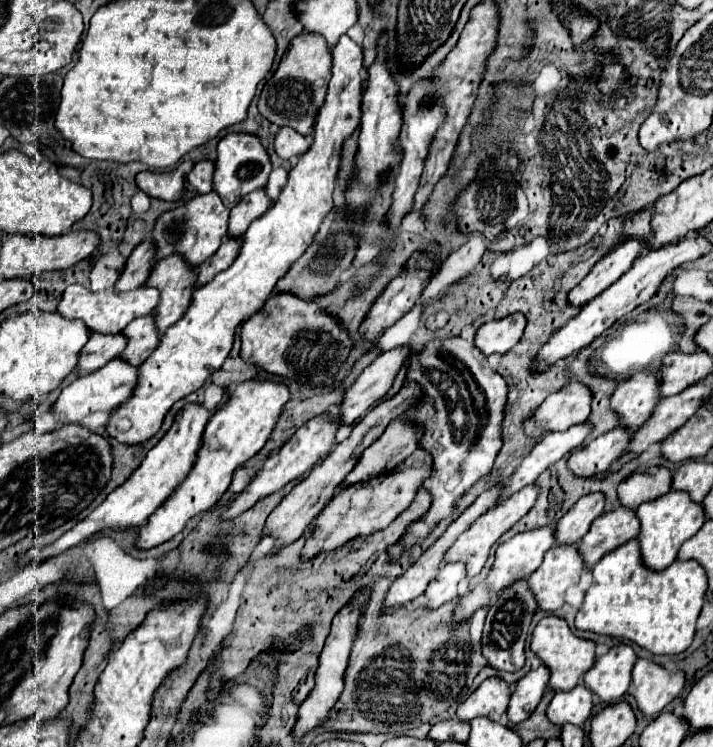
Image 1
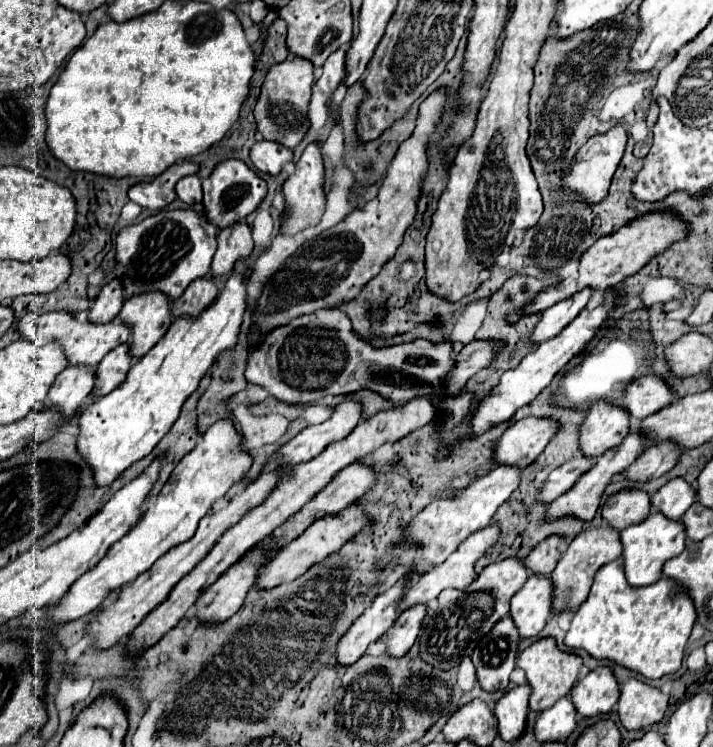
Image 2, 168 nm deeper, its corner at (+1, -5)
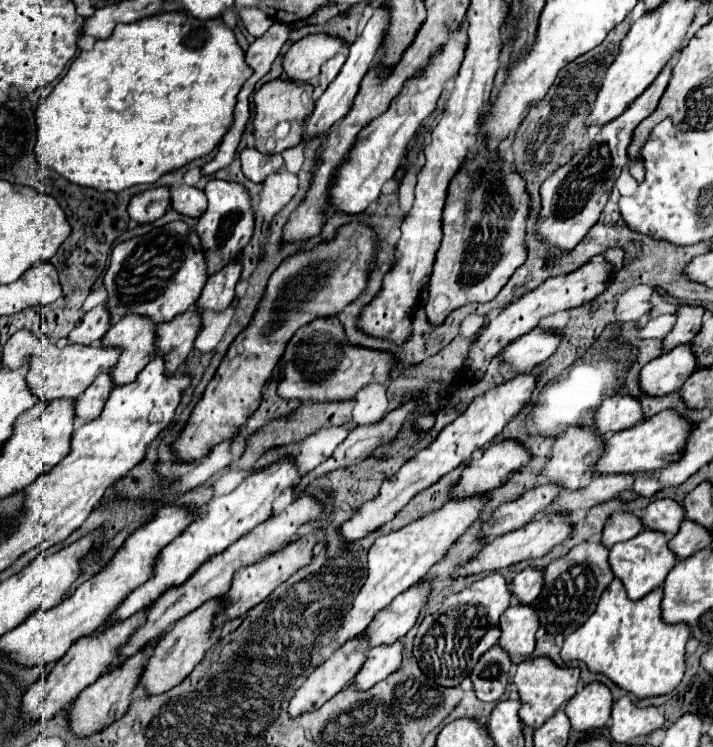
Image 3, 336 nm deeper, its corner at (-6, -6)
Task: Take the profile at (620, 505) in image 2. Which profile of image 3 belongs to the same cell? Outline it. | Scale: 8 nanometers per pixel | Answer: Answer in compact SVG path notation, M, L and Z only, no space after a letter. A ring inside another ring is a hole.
M614 513L606 525L604 525L604 531L602 531L602 545L606 547L612 547L620 541L628 541L632 537L636 537L640 531L642 531L642 523L638 517L634 517L632 513Z

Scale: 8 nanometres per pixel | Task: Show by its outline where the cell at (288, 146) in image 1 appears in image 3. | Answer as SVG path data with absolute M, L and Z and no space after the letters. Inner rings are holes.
M242 149L240 151L240 161L242 161L242 173L246 179L254 183L262 183L270 173L276 173L282 165L284 159L282 155L264 155L256 149Z

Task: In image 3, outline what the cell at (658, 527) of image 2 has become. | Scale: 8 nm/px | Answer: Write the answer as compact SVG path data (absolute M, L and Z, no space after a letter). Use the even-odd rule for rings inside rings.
M648 529L648 531L638 533L630 541L616 543L614 547L610 547L608 563L610 563L610 569L612 569L614 577L622 581L622 585L624 585L624 589L628 593L628 599L638 601L638 599L642 599L644 595L648 595L650 591L658 589L664 583L668 571L676 563L676 557L668 549L668 537L664 533L658 533L658 531L650 531Z

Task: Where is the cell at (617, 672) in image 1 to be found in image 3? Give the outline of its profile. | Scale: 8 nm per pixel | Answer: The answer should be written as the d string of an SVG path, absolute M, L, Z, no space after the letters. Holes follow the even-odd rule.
M590 683L576 693L564 713L572 723L572 731L592 731L606 725L612 711L612 695L602 683Z

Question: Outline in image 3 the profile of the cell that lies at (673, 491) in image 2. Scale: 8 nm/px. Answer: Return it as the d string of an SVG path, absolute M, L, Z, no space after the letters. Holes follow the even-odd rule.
M672 499L652 501L646 507L644 515L640 517L644 529L660 531L664 535L676 535L682 519L684 519L684 509L682 509L682 505L678 505Z

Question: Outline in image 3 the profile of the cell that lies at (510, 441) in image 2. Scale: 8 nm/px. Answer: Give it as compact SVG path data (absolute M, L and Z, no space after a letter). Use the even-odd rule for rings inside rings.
M516 441L492 443L480 457L468 461L456 487L450 491L450 499L464 499L468 495L482 495L500 487L510 473L528 463L528 451Z

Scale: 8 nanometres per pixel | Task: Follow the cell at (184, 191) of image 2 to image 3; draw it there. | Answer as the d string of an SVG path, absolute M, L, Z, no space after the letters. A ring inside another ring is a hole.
M180 185L170 191L170 207L180 215L198 219L206 211L206 195L196 187Z

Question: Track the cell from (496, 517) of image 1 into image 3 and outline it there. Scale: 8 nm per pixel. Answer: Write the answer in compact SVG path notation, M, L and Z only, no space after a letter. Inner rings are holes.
M428 583L416 585L398 595L388 607L380 609L374 615L372 623L362 631L362 637L368 641L368 647L372 649L378 645L400 641L416 623L428 593L430 593Z

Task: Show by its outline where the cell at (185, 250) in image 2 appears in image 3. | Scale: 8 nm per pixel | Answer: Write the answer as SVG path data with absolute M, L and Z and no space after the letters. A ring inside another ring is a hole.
M184 221L168 223L164 229L154 227L150 233L122 241L114 247L104 273L104 289L108 293L106 305L108 313L112 313L112 323L120 321L128 313L144 315L156 325L166 323L168 319L188 311L200 297L208 275L198 239L188 231Z

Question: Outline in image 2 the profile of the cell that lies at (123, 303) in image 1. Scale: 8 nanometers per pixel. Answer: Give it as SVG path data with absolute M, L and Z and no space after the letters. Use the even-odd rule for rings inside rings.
M63 310L45 312L45 314L37 316L35 322L27 322L27 318L23 318L23 320L19 320L17 326L19 326L21 334L37 346L43 346L51 340L59 340L61 346L65 348L65 356L67 356L69 364L87 364L87 366L99 364L109 350L113 350L115 346L127 342L129 336L131 336L131 330L129 330L129 326L125 326L125 322L115 320L115 322L95 324L95 322L89 322L83 316L77 318L77 314L63 312Z

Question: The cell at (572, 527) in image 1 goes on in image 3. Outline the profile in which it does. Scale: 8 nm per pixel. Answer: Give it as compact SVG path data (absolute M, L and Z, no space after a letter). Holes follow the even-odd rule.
M526 567L522 573L518 573L514 577L510 591L512 591L512 597L516 599L516 603L530 605L542 591L542 573L534 567Z

